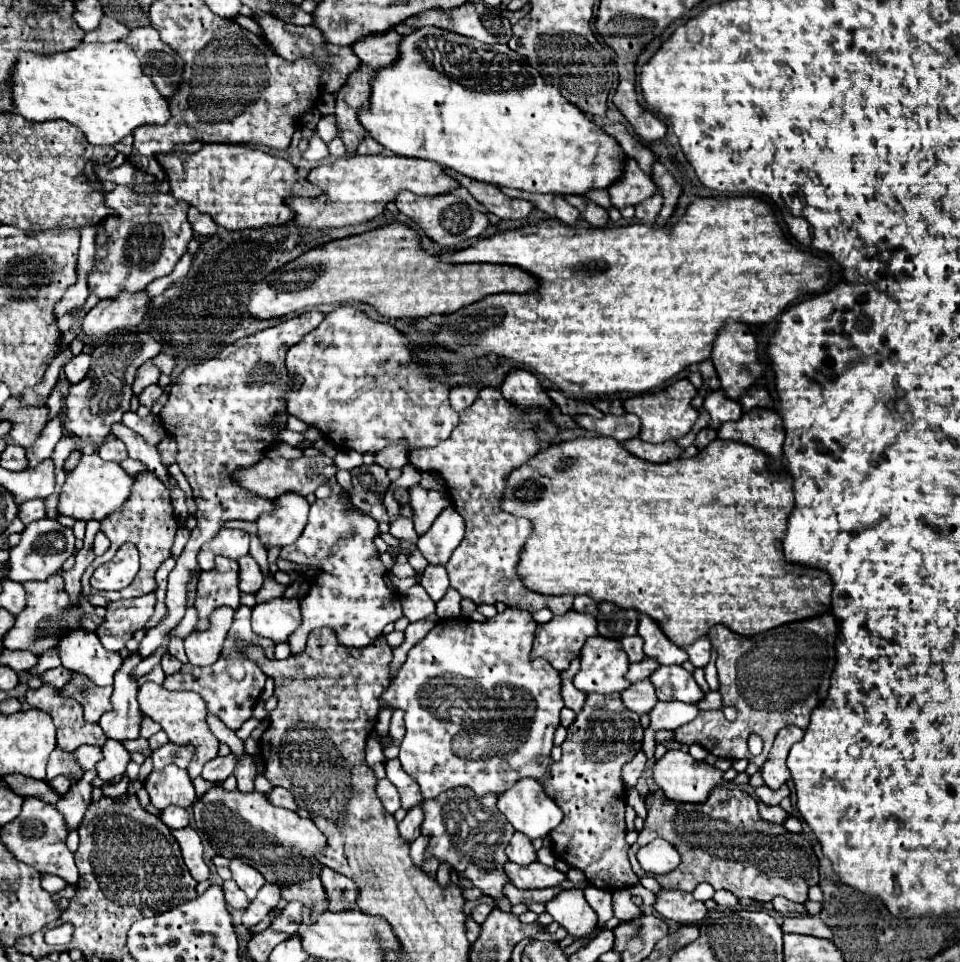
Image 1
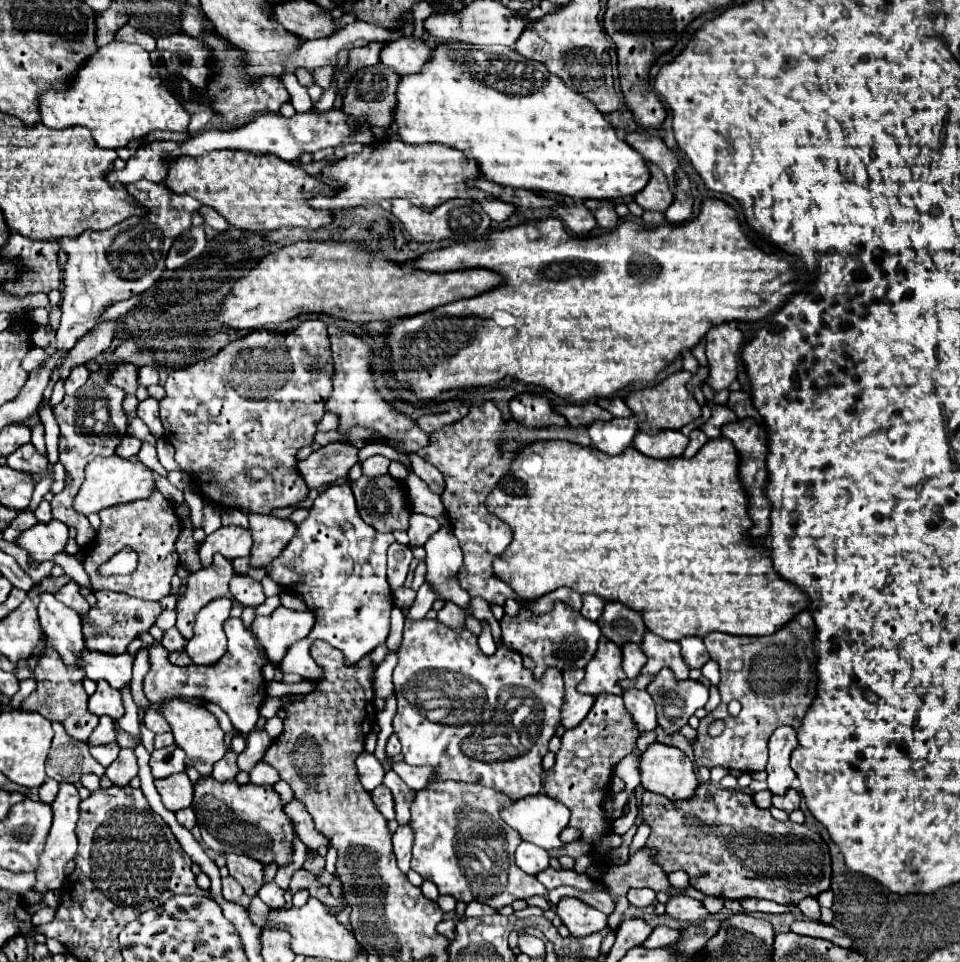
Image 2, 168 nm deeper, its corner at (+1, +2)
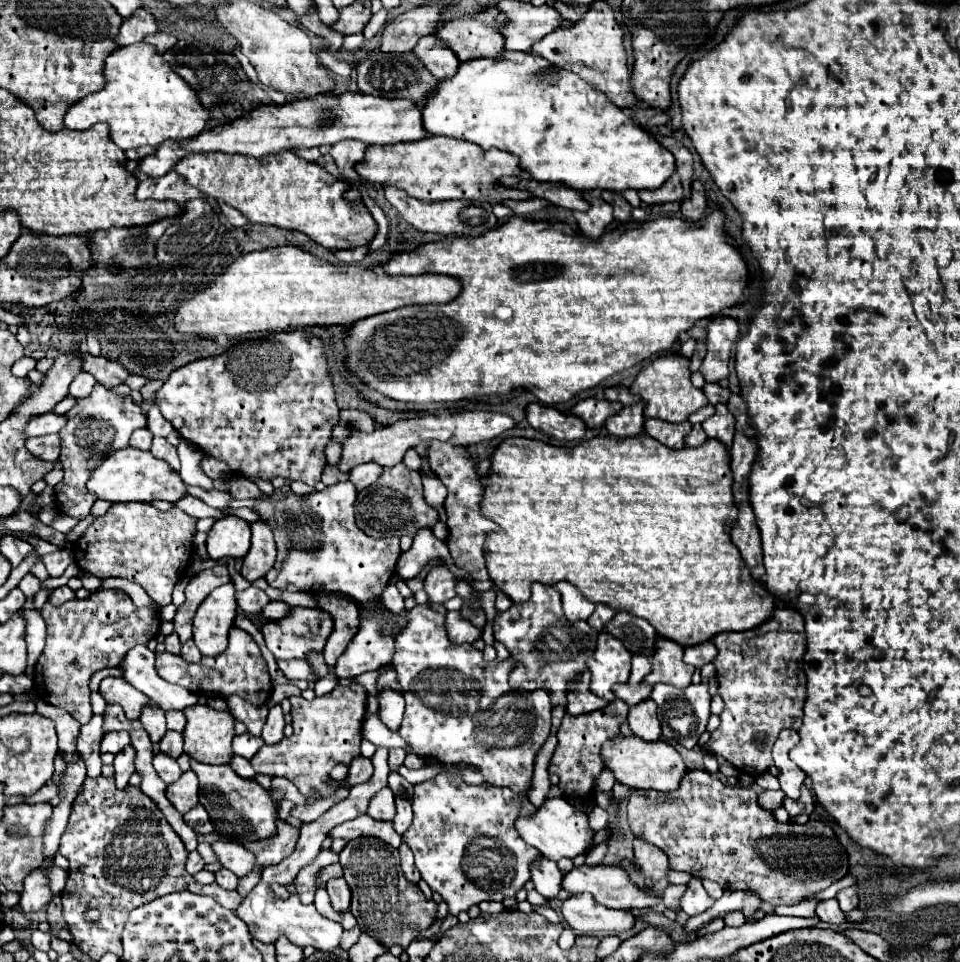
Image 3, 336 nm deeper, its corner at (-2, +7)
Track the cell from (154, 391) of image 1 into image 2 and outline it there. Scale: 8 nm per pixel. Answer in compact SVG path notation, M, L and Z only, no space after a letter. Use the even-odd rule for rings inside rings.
M146 398L144 402L140 402L140 404L138 404L138 410L136 410L136 416L142 418L142 422L150 428L150 432L152 432L156 438L162 438L162 436L164 436L162 422L160 422L160 418L158 418L158 400Z

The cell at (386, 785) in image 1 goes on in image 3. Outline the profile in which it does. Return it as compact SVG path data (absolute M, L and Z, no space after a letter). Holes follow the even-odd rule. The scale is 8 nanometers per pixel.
M383 787L377 791L377 795L371 799L367 815L379 821L391 821L395 817L395 797L391 795L389 787Z

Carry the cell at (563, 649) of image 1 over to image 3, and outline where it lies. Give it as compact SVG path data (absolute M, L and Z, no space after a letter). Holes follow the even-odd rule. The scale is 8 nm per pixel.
M535 583L531 597L525 603L515 603L511 609L497 613L495 639L501 641L509 653L517 659L517 667L511 673L511 687L525 691L547 689L551 691L553 705L565 705L569 681L587 669L587 659L595 653L597 631L587 621L571 623L561 609L561 595L557 587Z

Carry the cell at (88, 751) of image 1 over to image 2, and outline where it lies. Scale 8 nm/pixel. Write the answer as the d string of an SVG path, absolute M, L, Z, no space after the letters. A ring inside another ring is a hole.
M112 742L112 744L104 744L104 746L92 746L90 748L90 752L92 752L92 756L102 764L102 766L110 766L114 760L116 760L116 756L118 756L118 752L120 752L120 746L116 744L116 742Z

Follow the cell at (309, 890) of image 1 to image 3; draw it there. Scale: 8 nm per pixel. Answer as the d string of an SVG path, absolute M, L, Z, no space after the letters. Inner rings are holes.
M343 877L339 879L329 879L327 881L327 891L331 897L331 905L335 911L347 911L349 909L349 901L351 901L351 891L345 883Z

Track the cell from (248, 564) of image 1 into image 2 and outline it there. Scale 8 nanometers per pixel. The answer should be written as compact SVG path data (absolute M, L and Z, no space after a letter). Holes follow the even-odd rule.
M234 576L230 580L230 594L242 606L260 606L266 600L260 582L250 576Z

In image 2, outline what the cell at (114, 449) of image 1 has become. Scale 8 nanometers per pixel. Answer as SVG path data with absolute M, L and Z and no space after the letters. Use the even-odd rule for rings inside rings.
M126 434L124 440L120 442L120 446L116 448L116 454L118 454L120 458L130 458L130 456L136 456L136 454L140 452L140 448L142 448L142 442L140 442L138 438Z

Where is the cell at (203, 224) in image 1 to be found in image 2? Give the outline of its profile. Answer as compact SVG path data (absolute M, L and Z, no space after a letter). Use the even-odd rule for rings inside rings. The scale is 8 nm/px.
M202 206L200 208L200 214L204 216L204 220L206 220L206 224L208 226L212 226L214 230L218 230L218 232L224 232L224 230L228 230L230 228L230 224L216 212L216 210L212 210L210 206Z

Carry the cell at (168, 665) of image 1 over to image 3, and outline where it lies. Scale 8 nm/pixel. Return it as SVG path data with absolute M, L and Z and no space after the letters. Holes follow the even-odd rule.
M189 639L187 643L183 643L183 647L181 647L181 657L187 661L187 663L197 663L203 655L199 653L199 649L195 647L195 643L193 643L193 639Z

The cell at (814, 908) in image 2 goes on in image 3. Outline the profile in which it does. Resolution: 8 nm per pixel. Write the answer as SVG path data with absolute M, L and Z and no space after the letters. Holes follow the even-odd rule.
M829 899L817 905L817 917L821 919L821 923L829 929L837 929L841 923L845 923L843 911L839 909L837 899Z

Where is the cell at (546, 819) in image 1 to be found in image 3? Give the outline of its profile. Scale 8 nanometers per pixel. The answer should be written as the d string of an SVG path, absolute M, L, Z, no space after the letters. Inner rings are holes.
M553 797L553 799L545 799L541 807L537 807L537 811L529 817L517 817L515 821L515 829L519 831L521 839L529 845L533 845L543 857L551 859L551 861L559 861L561 857L577 857L581 853L587 853L591 839L593 839L593 831L587 823L587 813L579 811L575 805L571 805L567 799L563 797Z

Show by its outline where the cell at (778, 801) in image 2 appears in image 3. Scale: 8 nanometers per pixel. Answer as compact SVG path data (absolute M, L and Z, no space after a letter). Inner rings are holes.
M785 797L783 807L787 809L787 813L789 813L791 817L795 817L795 815L801 815L801 813L807 813L807 815L809 815L809 813L813 811L813 803L815 803L815 797L811 797L811 803L809 803L809 801L803 801L803 799L793 801L793 799Z

